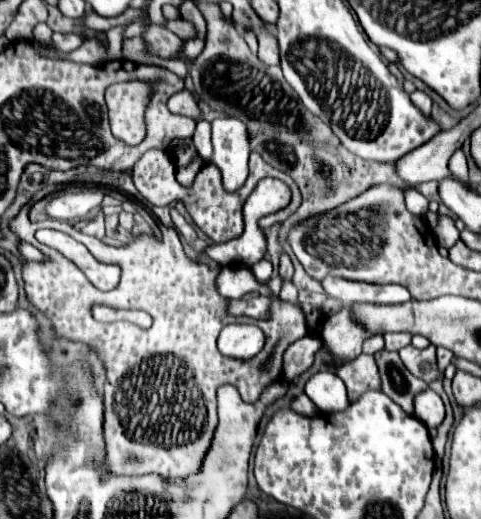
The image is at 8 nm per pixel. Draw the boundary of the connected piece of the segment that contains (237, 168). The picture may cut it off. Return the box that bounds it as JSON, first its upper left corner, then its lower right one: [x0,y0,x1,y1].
[212,118,250,192]

